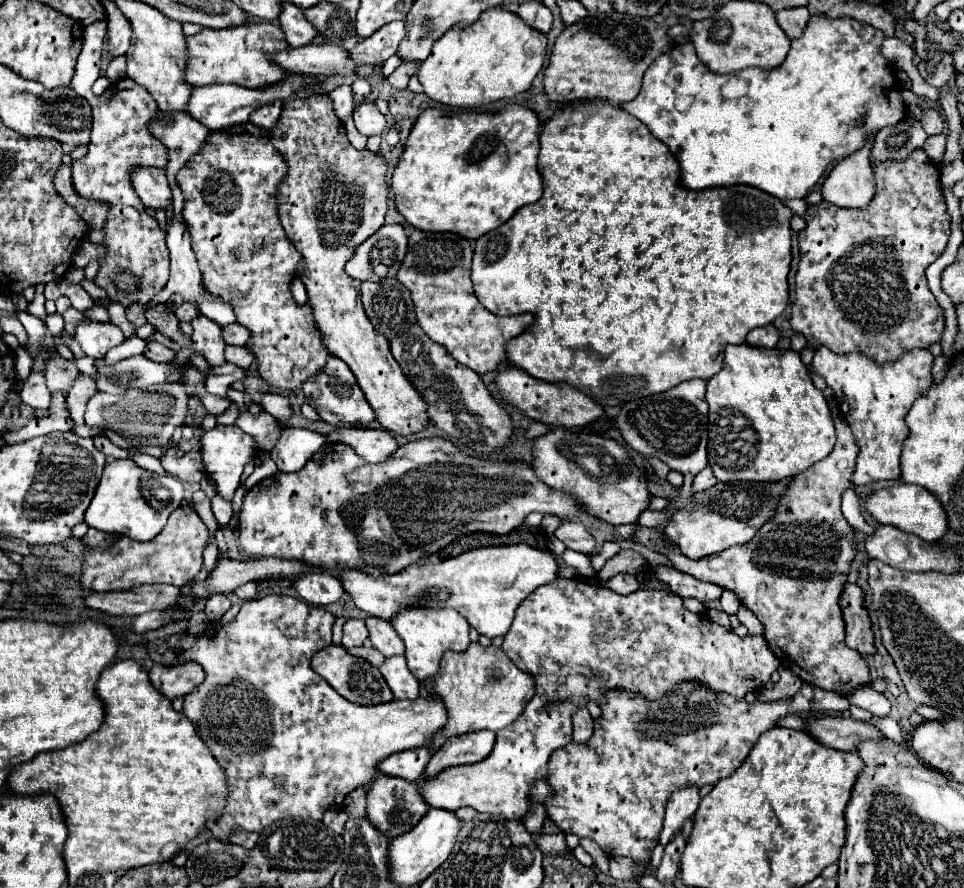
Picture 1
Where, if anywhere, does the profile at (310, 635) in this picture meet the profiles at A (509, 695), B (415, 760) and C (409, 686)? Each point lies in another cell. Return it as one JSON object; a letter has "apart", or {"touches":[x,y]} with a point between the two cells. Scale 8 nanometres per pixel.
{"A":{"touches":[446,719]},"B":{"touches":[394,753]},"C":{"touches":[407,699]}}

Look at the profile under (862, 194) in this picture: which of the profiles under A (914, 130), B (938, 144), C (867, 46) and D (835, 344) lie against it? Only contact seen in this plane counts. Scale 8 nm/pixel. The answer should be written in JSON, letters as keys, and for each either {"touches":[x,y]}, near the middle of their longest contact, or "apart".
{"A":{"touches":[872,147]},"B":"apart","C":{"touches":[855,151]},"D":{"touches":[858,207]}}

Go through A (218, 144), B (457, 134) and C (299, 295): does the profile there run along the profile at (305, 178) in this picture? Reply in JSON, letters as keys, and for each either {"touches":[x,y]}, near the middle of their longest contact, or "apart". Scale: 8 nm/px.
{"A":{"touches":[276,199]},"B":{"touches":[388,185]},"C":{"touches":[305,287]}}

